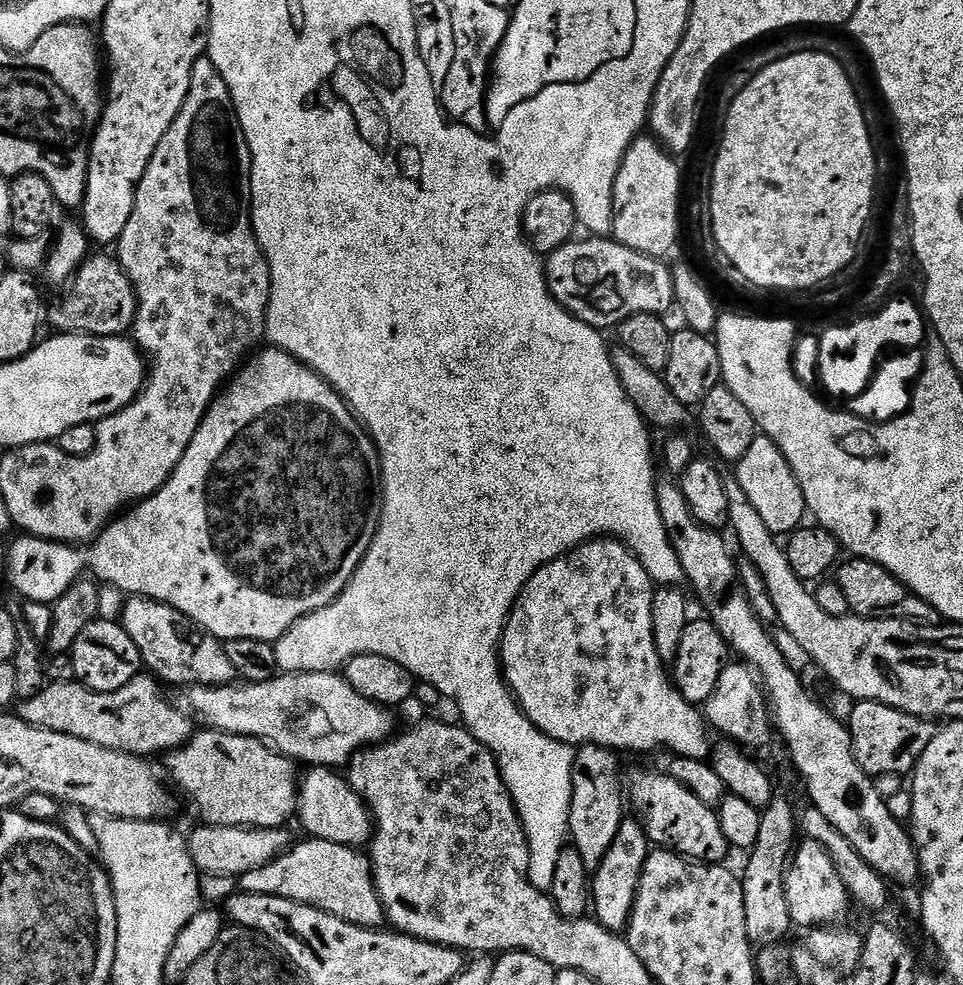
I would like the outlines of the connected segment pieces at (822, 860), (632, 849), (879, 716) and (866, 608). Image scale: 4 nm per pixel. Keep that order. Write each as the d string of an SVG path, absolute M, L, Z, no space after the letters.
M807 838L799 841L784 873L784 885L786 906L793 925L800 927L801 924L804 930L835 925L843 921L840 919L848 912L850 897L846 886L842 886L842 878L838 878L838 870L834 870L834 862L830 862L830 854L826 854L826 850L818 846L818 842Z
M636 818L625 819L624 823L620 825L614 842L606 850L602 862L590 876L590 900L594 905L594 918L603 928L608 928L611 932L618 933L623 933L627 929L632 907L636 905L636 891L638 890L638 882L642 874L642 866L646 862L649 851L650 841L648 835L644 832L643 824Z
M861 700L851 707L852 713L846 716L846 727L852 736L852 753L858 766L862 766L864 773L873 778L896 776L899 772L911 773L918 758L922 758L922 750L930 746L938 731L931 719L911 716L878 702Z
M852 558L849 561L849 564L841 563L834 576L834 583L840 587L842 594L846 594L849 613L868 620L911 620L913 624L924 624L927 628L937 628L942 623L938 610L918 598L918 594L894 578L894 574L869 560Z

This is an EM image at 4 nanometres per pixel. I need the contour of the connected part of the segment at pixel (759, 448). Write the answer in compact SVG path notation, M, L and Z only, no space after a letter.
M758 434L754 442L750 442L750 450L746 450L746 454L742 454L742 458L735 461L734 468L738 486L742 486L742 494L750 498L762 522L766 522L766 526L770 526L770 530L777 537L787 537L805 523L809 510L802 494L802 486L798 486L798 478L794 478L794 470L790 470L786 454L778 450L778 446L769 436Z

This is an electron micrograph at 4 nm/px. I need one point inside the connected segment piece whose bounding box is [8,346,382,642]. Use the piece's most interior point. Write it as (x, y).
(268, 516)

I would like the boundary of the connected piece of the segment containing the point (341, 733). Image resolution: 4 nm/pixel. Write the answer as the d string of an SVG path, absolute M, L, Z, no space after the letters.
M289 672L257 684L233 682L217 688L192 686L187 692L187 707L197 717L200 715L208 723L205 725L209 729L253 736L304 766L339 769L347 765L357 752L373 744L383 744L397 731L396 720L388 713L391 711L385 705L376 704L370 698L358 694L358 690L354 690L354 686L350 686L350 682L336 672Z

